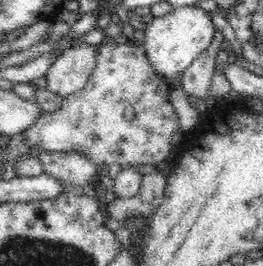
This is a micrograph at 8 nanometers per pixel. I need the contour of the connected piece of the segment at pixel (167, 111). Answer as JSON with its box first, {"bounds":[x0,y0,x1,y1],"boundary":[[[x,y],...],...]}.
{"bounds":[24,41,181,170],"boundary":[[[106,41],[97,49],[97,65],[95,65],[93,74],[87,81],[86,87],[83,87],[83,90],[77,91],[75,94],[65,96],[62,101],[62,106],[58,110],[53,112],[42,111],[41,115],[35,120],[35,123],[32,123],[24,131],[26,136],[25,140],[29,144],[29,149],[41,148],[45,152],[81,152],[89,158],[89,162],[93,161],[95,169],[97,170],[100,170],[101,165],[113,165],[113,163],[118,163],[123,167],[129,165],[156,165],[165,160],[170,152],[176,150],[176,148],[172,145],[172,139],[175,134],[181,131],[179,129],[177,114],[175,114],[171,100],[169,100],[170,89],[170,83],[167,80],[162,80],[162,78],[158,77],[158,74],[154,71],[153,66],[151,66],[151,62],[149,62],[149,58],[147,58],[147,54],[145,54],[145,50],[143,50],[143,46],[135,46],[132,43],[115,44],[108,43]]]}

